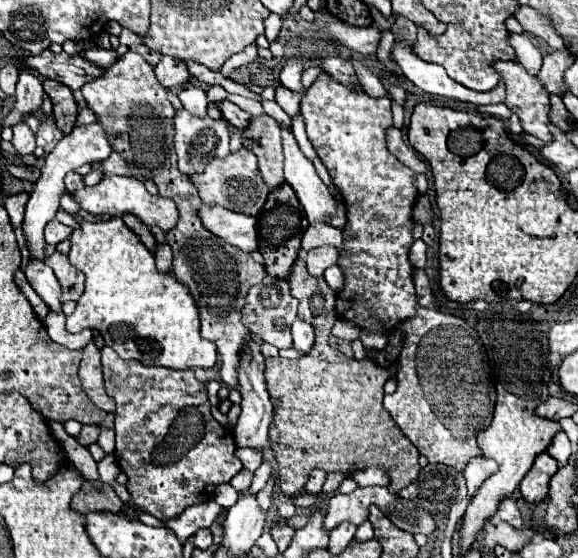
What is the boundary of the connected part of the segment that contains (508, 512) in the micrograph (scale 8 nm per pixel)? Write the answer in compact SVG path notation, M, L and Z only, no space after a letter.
M501 498L501 506L497 506L497 512L489 518L491 524L499 524L499 522L509 522L515 528L523 528L523 520L519 514L517 504L511 498Z

